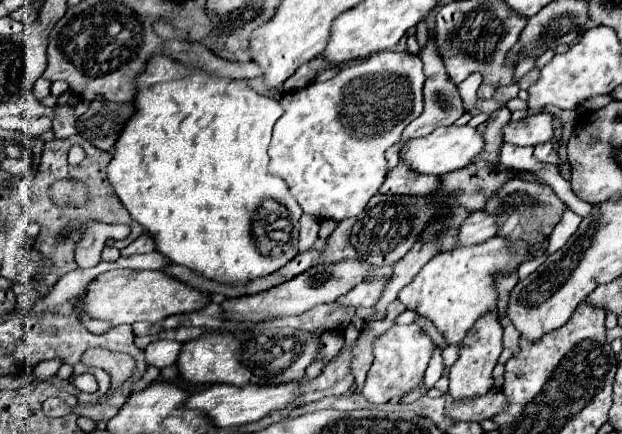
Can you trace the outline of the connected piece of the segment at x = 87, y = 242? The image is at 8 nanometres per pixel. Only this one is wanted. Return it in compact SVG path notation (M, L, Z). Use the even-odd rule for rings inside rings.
M89 221L85 225L83 239L79 241L75 249L75 261L79 267L95 267L101 261L101 251L105 247L105 241L112 238L122 240L130 233L127 225L103 225L97 221Z

